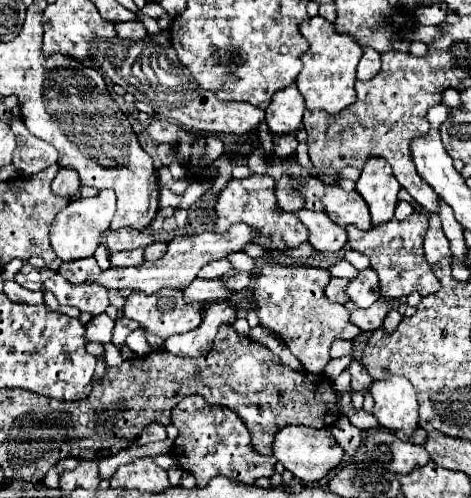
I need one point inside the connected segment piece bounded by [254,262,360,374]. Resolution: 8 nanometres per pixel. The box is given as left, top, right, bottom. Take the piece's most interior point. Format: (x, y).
(291, 302)

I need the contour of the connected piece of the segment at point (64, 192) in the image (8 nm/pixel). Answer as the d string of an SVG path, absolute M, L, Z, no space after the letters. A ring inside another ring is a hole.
M60 168L60 172L52 180L52 192L62 198L74 198L80 192L78 174L72 168Z

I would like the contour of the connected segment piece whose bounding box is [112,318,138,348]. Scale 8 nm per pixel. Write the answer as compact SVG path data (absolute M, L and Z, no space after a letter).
M120 318L120 320L116 322L116 326L114 326L112 344L120 348L120 346L126 342L126 336L128 336L128 334L130 334L134 328L138 328L138 324L136 324L136 322L132 322L132 320L126 320L126 318Z

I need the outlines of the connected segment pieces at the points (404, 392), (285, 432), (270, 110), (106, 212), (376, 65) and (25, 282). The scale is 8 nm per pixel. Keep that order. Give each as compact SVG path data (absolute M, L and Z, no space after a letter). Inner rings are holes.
M390 376L372 384L374 410L380 426L412 436L418 428L418 402L412 384L404 376Z
M288 426L276 432L274 444L272 444L272 456L302 482L318 482L342 462L344 450L336 444L336 440L330 436L326 428L316 430L306 426Z
M292 84L272 96L272 104L266 108L266 124L274 134L292 134L300 130L304 110L306 102Z
M102 190L98 192L98 196L92 198L80 198L80 200L72 200L56 218L52 230L50 230L50 244L56 252L56 256L64 262L70 260L80 260L80 258L88 258L94 256L96 248L100 246L100 238L102 234L108 230L112 214L116 210L116 196L112 190Z
M366 48L358 62L358 80L370 80L380 70L380 54L372 48Z
M24 264L22 270L14 276L14 280L24 286L24 288L36 291L43 289L43 282L50 276L50 272L46 268L34 268L30 264Z

